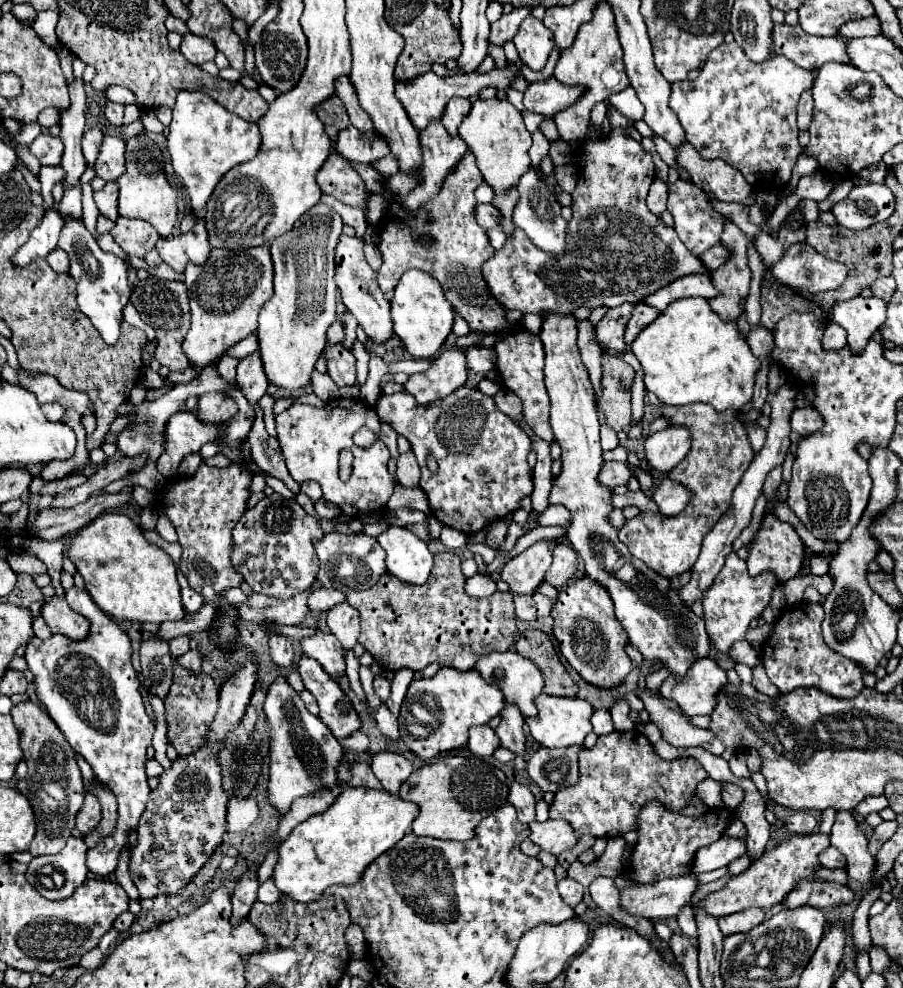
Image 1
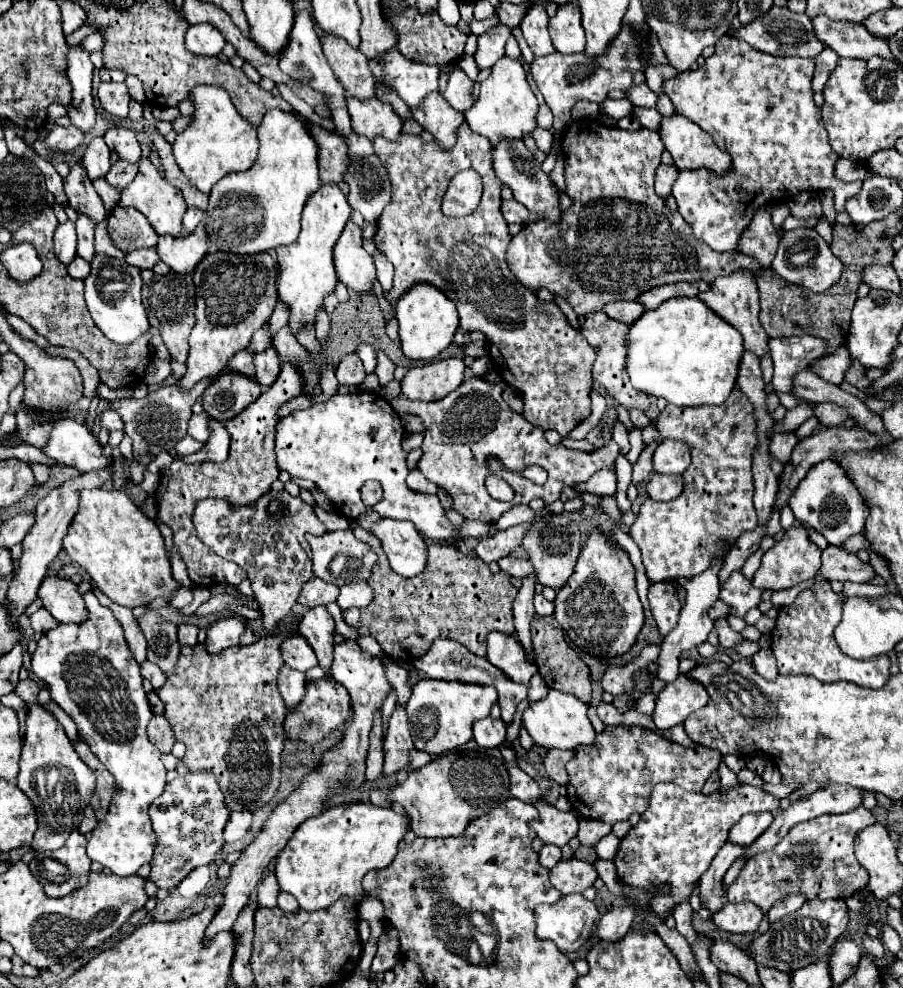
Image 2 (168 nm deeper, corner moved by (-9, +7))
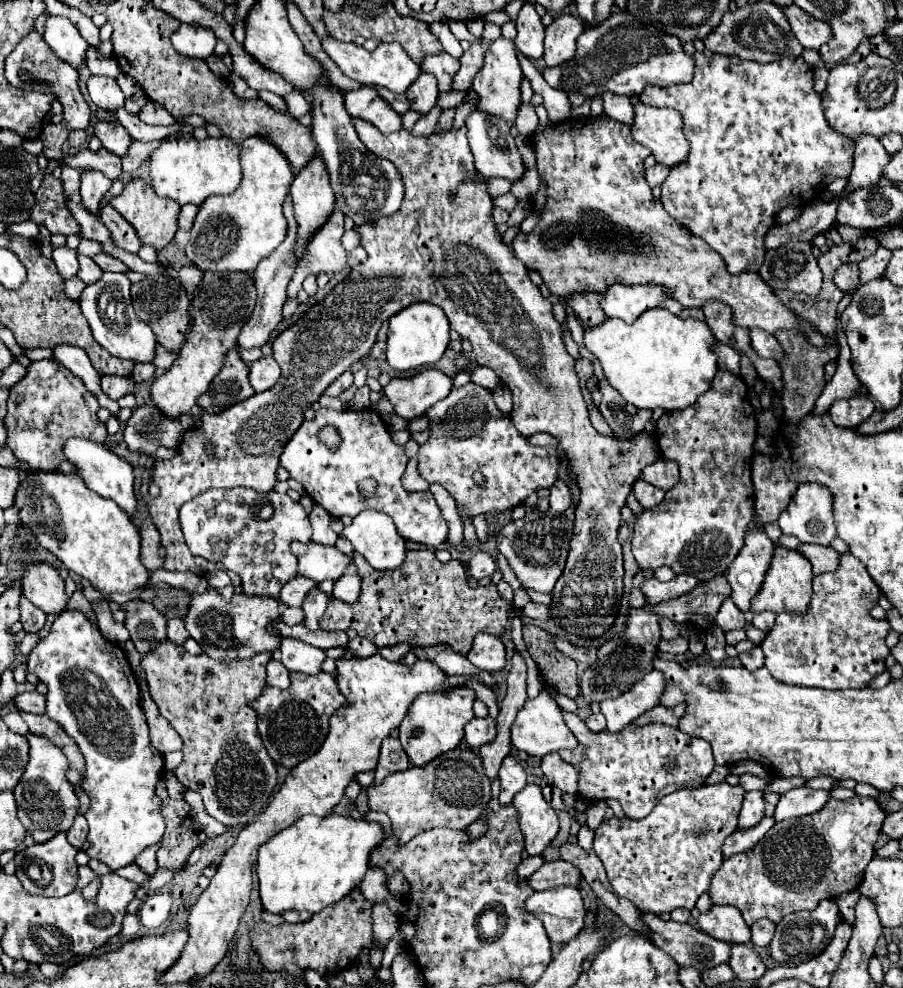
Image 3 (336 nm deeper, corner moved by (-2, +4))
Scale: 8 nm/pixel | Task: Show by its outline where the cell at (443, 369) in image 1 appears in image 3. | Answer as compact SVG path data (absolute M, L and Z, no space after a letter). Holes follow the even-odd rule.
M430 367L416 373L414 377L392 379L384 387L384 393L392 403L396 415L410 421L414 417L424 415L424 411L434 403L442 401L450 393L450 389L452 379Z

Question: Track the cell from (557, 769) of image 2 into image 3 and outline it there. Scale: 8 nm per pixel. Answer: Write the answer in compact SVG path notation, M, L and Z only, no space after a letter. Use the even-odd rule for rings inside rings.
M548 753L542 757L542 771L544 775L564 793L578 793L578 771L564 759L560 759L558 753Z

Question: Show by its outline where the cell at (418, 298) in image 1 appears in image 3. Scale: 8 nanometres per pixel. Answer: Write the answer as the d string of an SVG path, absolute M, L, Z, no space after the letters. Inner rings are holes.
M414 303L394 317L390 317L388 341L386 341L386 361L396 371L412 371L418 367L434 365L450 343L450 323L444 311L430 303Z

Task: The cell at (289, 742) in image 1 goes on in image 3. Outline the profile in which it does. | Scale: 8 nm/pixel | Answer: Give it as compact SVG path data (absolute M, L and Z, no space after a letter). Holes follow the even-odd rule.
M272 659L266 665L266 683L272 685L272 687L278 687L278 689L288 689L290 687L288 669L278 659Z

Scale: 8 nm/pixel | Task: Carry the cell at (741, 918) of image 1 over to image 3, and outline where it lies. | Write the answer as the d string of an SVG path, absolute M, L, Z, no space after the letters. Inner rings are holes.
M714 905L708 913L698 917L698 927L706 935L726 943L750 941L750 927L744 923L740 911L732 905Z

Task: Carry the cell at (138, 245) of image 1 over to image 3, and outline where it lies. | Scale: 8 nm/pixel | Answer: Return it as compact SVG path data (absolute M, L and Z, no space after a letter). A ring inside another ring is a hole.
M104 205L100 211L100 219L102 223L112 231L112 239L120 249L126 249L130 253L138 253L140 249L140 239L134 231L134 227L112 207L112 205Z

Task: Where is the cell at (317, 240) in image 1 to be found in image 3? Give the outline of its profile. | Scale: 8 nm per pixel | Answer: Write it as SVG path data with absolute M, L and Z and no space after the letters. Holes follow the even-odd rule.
M320 155L312 157L312 161L308 161L308 167L302 167L296 173L296 179L292 181L292 189L290 195L294 199L294 213L296 213L296 221L300 225L298 229L298 243L294 253L298 255L298 259L302 259L304 251L306 251L306 241L314 235L314 231L324 225L324 221L328 219L328 215L334 211L334 191L330 187L330 175L328 169L324 165L324 161L320 159Z

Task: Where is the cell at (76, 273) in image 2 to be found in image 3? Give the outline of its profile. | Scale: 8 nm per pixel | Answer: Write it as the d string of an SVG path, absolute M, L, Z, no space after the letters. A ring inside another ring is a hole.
M72 277L72 279L68 279L66 281L66 295L68 295L68 299L72 299L72 301L78 301L80 299L80 291L84 291L84 283L80 281L80 277Z

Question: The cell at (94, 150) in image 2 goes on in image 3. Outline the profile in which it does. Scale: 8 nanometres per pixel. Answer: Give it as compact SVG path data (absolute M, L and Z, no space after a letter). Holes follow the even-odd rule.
M88 169L82 173L82 183L80 183L80 197L82 205L88 213L98 215L100 213L100 201L112 187L112 181L104 177L100 171Z

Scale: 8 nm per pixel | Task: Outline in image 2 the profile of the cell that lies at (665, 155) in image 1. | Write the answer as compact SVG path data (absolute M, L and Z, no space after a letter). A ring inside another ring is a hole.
M635 108L635 118L639 118L639 122L645 126L645 128L651 128L651 130L659 130L659 124L661 124L661 114L655 110L655 108Z

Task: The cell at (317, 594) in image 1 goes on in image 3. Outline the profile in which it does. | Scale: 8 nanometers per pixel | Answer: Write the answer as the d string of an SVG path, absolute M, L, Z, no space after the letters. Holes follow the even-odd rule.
M296 575L296 577L292 577L292 579L282 587L282 591L280 591L280 601L282 601L284 605L288 605L288 607L300 607L302 601L304 601L304 597L306 597L306 593L308 593L312 587L316 587L316 583L314 583L312 579L306 579L306 577Z

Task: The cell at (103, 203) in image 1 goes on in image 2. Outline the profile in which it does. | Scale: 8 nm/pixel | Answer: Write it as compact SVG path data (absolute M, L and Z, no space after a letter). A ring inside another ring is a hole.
M117 160L111 170L107 172L105 180L113 186L113 188L127 188L127 184L131 184L133 176L137 174L137 166L135 164L129 164L129 162L123 162L123 160Z

